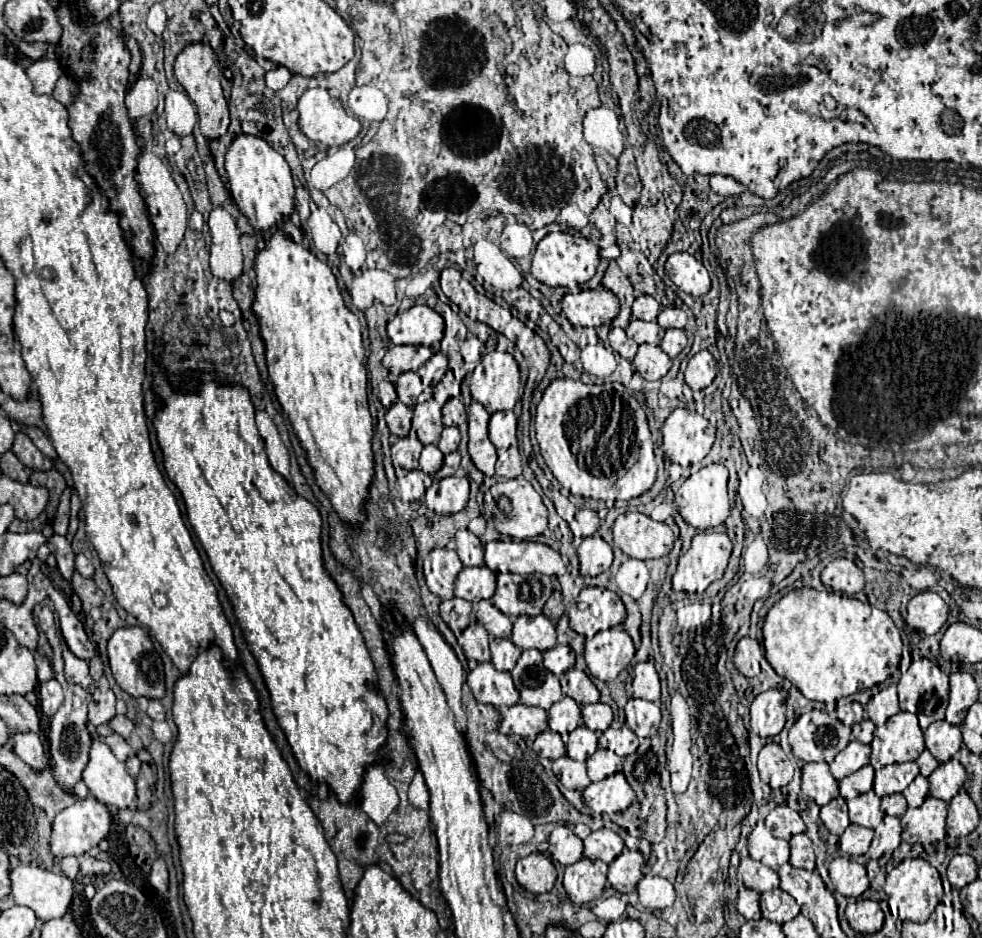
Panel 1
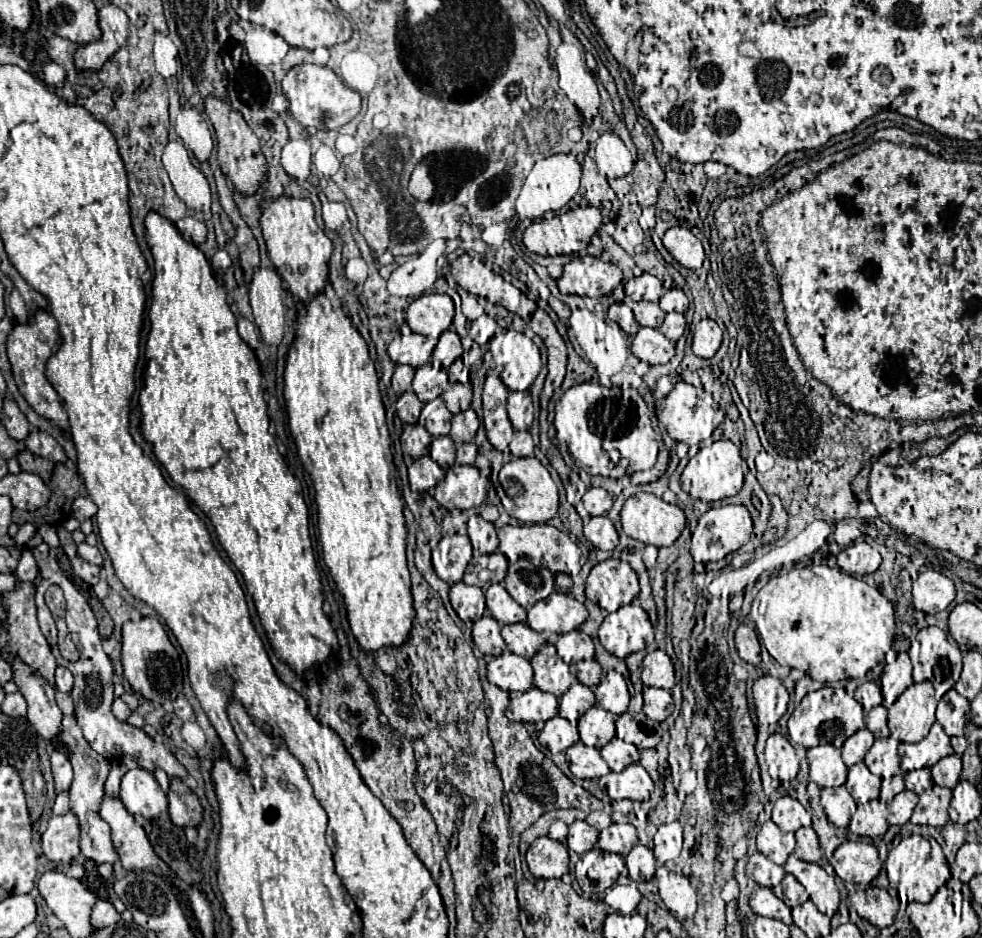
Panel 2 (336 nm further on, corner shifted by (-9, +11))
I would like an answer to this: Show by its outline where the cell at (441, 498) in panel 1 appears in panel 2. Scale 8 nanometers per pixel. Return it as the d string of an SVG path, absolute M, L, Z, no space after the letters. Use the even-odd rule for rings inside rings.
M452 465L436 485L434 499L448 511L478 507L486 500L489 483L489 478L472 465Z

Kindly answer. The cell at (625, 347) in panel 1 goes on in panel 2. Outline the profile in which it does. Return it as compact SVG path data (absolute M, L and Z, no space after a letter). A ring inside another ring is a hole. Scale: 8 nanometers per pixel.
M614 303L614 305L608 309L608 317L610 317L612 321L616 321L630 337L634 337L634 335L638 333L638 329L640 329L640 325L636 323L636 319L634 319L634 315L632 315L632 309L630 309L628 305L624 305L624 303Z

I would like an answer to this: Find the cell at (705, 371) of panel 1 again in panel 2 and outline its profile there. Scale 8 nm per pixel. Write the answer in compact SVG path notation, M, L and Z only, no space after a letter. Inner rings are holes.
M702 319L696 329L694 329L694 337L692 337L692 351L694 355L702 357L702 359L710 359L716 355L716 351L720 349L722 343L722 329L716 325L716 321L712 319Z

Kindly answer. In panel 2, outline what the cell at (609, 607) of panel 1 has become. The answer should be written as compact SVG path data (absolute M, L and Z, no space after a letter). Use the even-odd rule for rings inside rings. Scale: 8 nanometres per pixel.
M608 559L592 567L586 581L586 597L600 609L614 613L622 605L636 599L640 587L638 577L626 561Z

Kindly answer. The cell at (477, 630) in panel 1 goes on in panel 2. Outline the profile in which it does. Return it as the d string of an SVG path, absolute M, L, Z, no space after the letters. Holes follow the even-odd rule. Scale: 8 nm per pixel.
M484 615L482 619L478 619L472 627L472 639L474 639L474 645L484 653L484 655L500 655L502 649L506 647L502 635L500 635L500 623L490 617L490 615Z

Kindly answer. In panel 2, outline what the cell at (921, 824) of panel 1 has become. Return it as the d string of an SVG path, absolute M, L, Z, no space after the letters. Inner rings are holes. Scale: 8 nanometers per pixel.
M930 785L920 795L920 801L912 813L910 823L944 827L950 821L950 817L948 817L950 799L952 799L952 789L946 789L940 785Z

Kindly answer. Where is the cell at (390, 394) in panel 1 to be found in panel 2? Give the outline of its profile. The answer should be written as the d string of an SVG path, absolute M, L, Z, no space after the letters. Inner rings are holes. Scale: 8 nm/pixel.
M396 365L396 371L392 375L392 389L398 395L404 393L412 385L412 377L414 377L414 369L410 365Z

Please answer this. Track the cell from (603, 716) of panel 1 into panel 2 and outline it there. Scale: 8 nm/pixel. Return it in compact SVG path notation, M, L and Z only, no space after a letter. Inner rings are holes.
M616 671L606 673L596 689L596 705L614 715L622 715L628 709L628 701L630 693L624 677Z

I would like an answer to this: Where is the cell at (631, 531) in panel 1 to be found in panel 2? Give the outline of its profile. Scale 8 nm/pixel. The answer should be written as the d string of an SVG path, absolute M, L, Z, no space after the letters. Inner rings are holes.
M636 493L636 495L628 497L624 507L622 507L622 529L624 529L624 533L632 539L646 543L646 545L668 547L680 537L684 527L686 527L684 511L678 505L670 505L652 493Z

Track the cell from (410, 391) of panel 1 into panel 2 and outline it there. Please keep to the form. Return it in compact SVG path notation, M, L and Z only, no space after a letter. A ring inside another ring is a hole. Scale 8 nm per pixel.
M428 363L416 369L412 389L420 401L432 401L448 389L448 375L444 369L436 369L436 365Z

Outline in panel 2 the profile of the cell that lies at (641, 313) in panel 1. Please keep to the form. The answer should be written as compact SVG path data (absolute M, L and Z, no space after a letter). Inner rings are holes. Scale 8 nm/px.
M650 273L630 279L624 289L632 301L658 301L662 297L662 281Z

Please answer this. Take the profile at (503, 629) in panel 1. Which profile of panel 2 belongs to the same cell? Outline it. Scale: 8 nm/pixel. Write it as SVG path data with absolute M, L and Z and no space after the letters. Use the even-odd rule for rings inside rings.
M492 585L486 591L486 607L492 613L492 617L500 623L500 625L508 625L508 623L524 623L526 621L526 609L522 605L518 605L508 591L502 585Z

